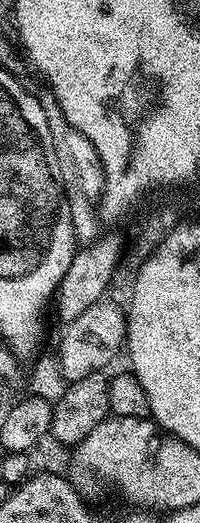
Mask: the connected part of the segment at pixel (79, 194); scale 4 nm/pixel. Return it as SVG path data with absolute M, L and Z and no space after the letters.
M45 91L45 94L40 94L39 100L51 134L52 149L55 151L56 161L59 163L68 211L71 213L72 229L75 231L80 244L92 244L101 233L101 230L99 230L99 223L101 224L101 197L105 183L101 159L94 144L68 123L62 113L61 105L52 92Z

